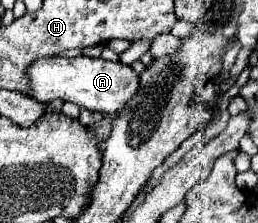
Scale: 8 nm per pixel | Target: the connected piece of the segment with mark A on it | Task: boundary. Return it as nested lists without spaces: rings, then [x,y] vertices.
[[[42,58],[36,60],[30,70],[30,96],[36,98],[38,102],[50,102],[50,100],[64,100],[64,102],[74,102],[82,108],[88,108],[92,112],[102,112],[102,114],[120,114],[124,106],[132,100],[132,94],[140,88],[140,76],[126,64],[122,62],[108,62],[102,58]]]

